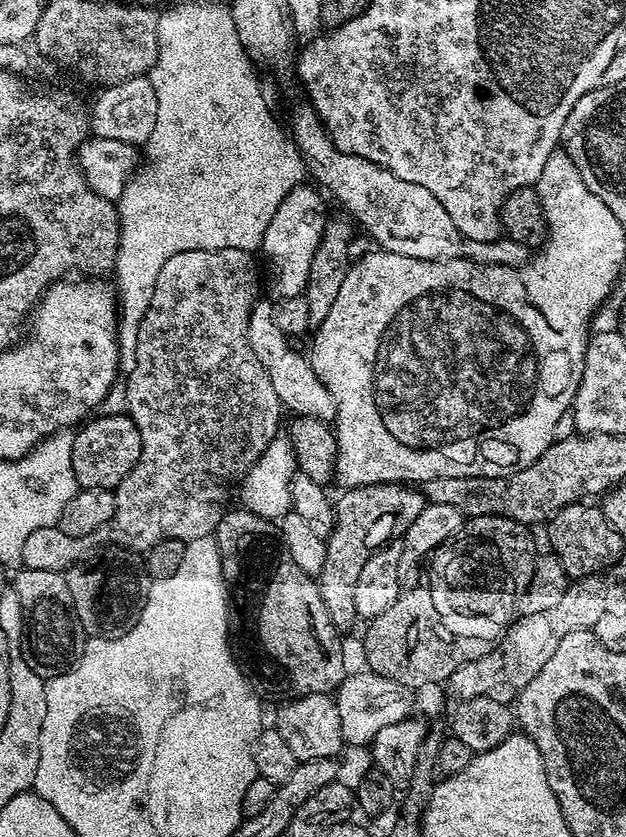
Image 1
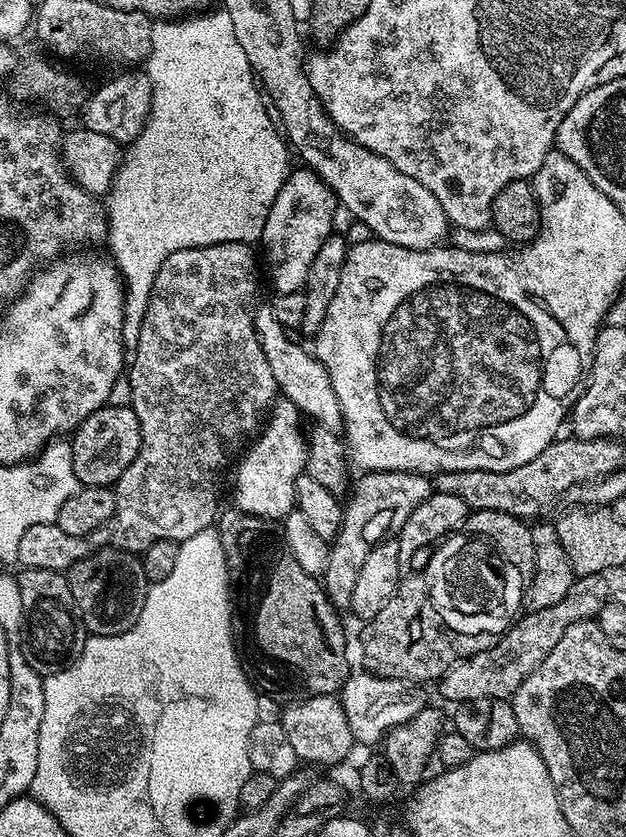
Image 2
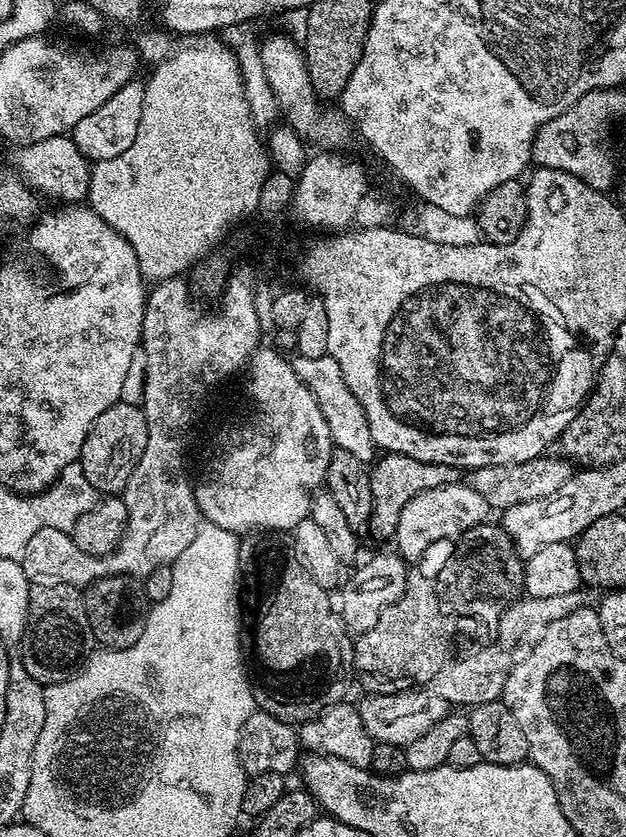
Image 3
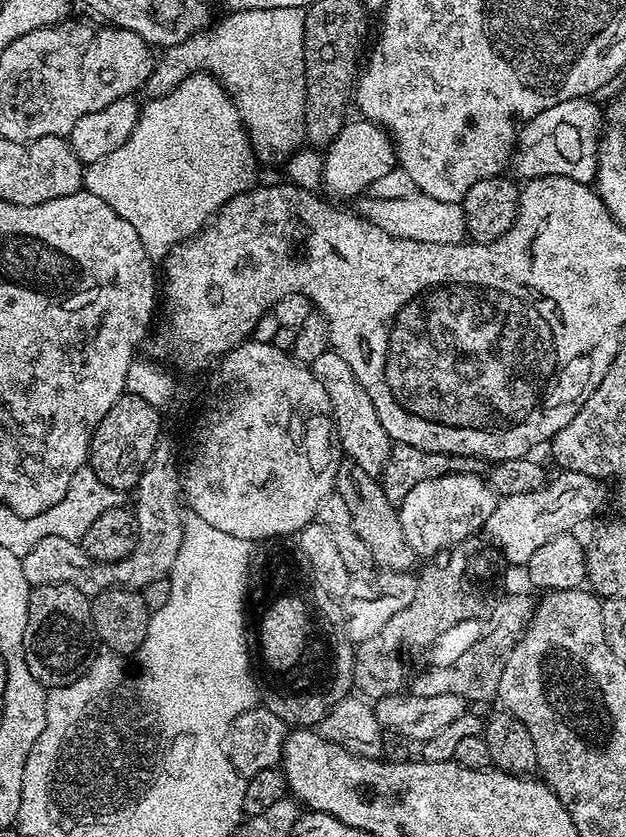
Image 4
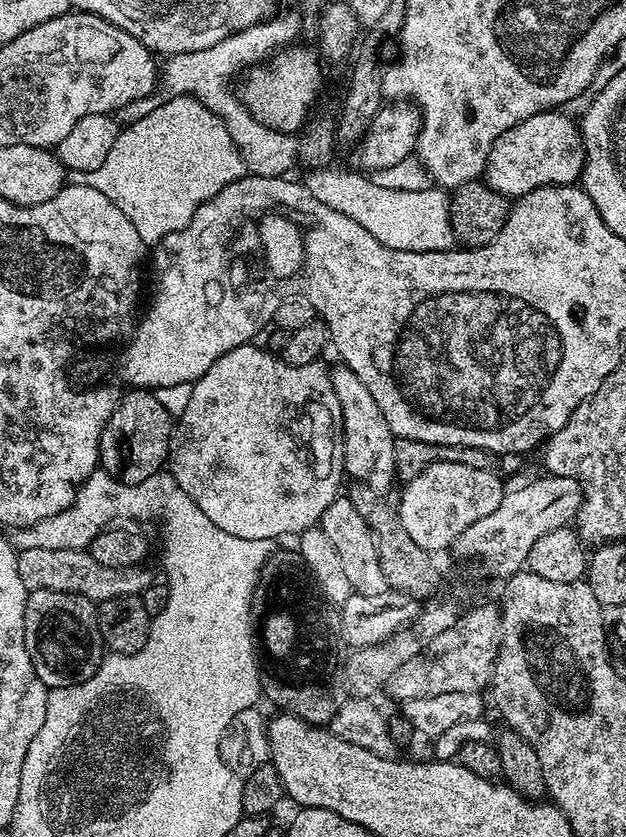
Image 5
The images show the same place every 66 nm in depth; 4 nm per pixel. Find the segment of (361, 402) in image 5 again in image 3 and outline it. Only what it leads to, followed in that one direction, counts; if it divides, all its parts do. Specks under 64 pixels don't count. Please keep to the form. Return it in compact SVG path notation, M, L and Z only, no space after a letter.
M331 354L322 358L306 358L297 355L295 359L291 361L291 366L298 374L300 381L314 394L314 398L322 410L322 418L326 418L326 426L330 426L333 445L346 450L346 454L354 454L354 458L359 460L375 461L378 449L370 434L368 419L358 398L354 398L354 394L346 386L346 378L342 378L342 370L339 369L338 362L334 362Z

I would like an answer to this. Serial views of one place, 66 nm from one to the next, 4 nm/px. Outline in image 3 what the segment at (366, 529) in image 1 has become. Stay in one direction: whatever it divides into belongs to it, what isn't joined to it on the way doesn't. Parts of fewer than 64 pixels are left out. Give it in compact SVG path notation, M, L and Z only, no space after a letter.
M389 452L381 455L370 468L370 490L372 491L372 518L370 529L380 540L391 541L396 535L398 518L402 518L402 509L414 494L422 490L434 490L438 486L461 483L461 469L446 466L438 462L418 462L406 454Z

